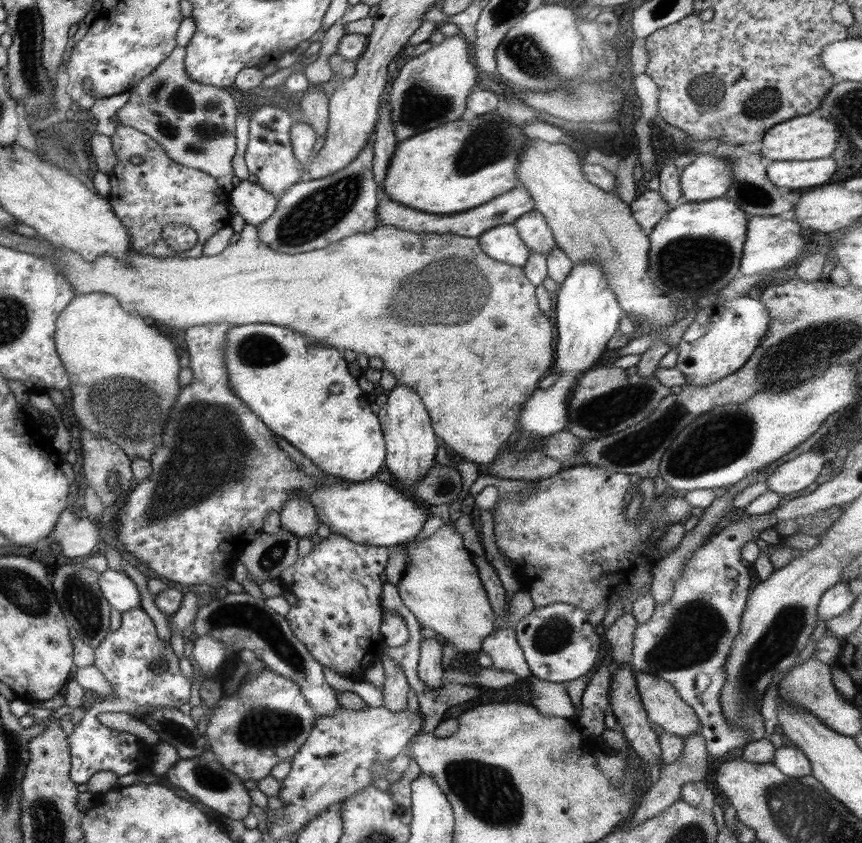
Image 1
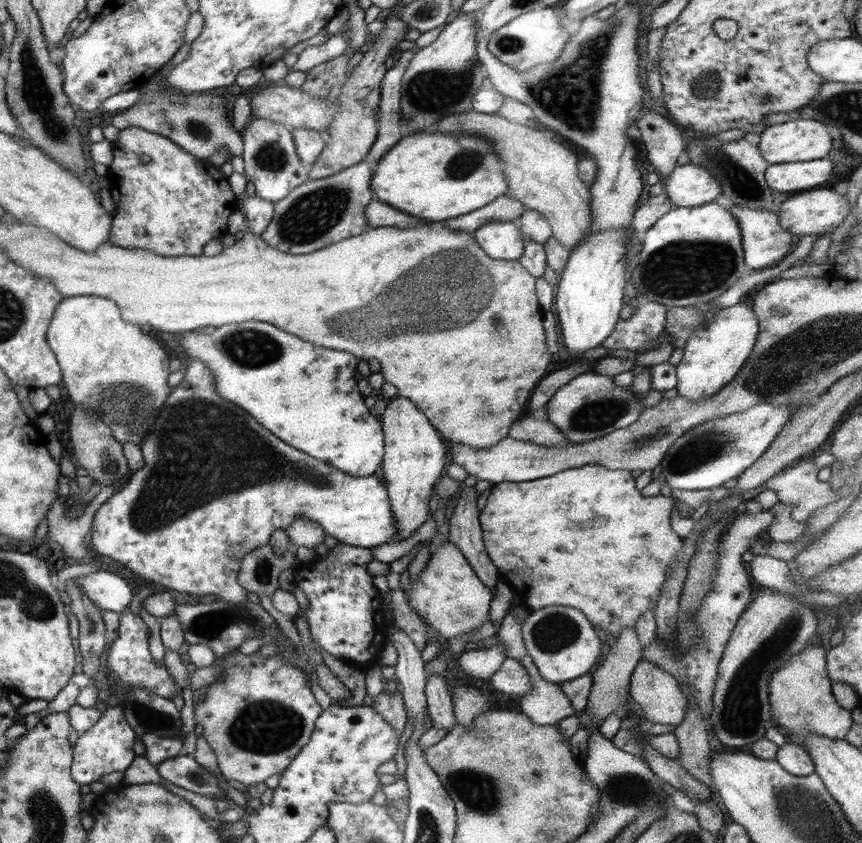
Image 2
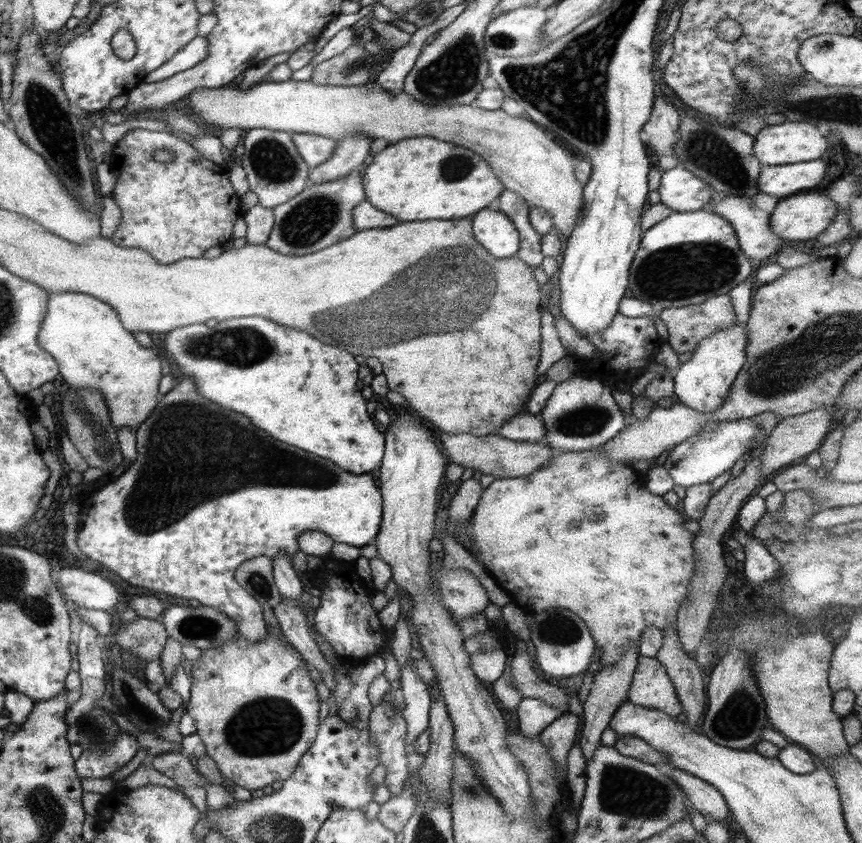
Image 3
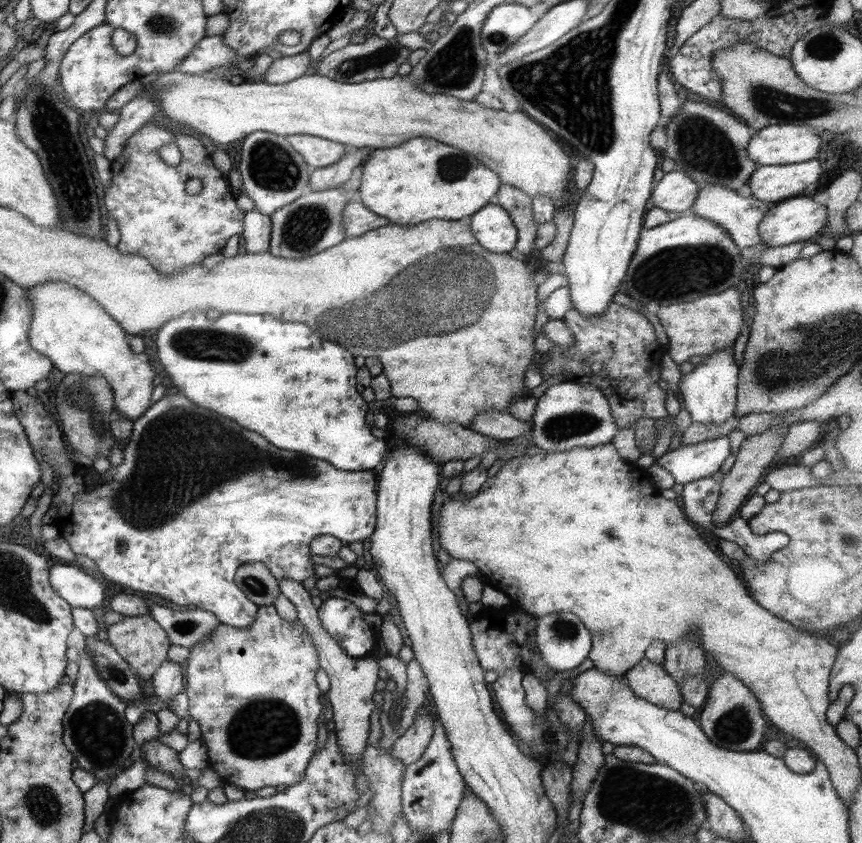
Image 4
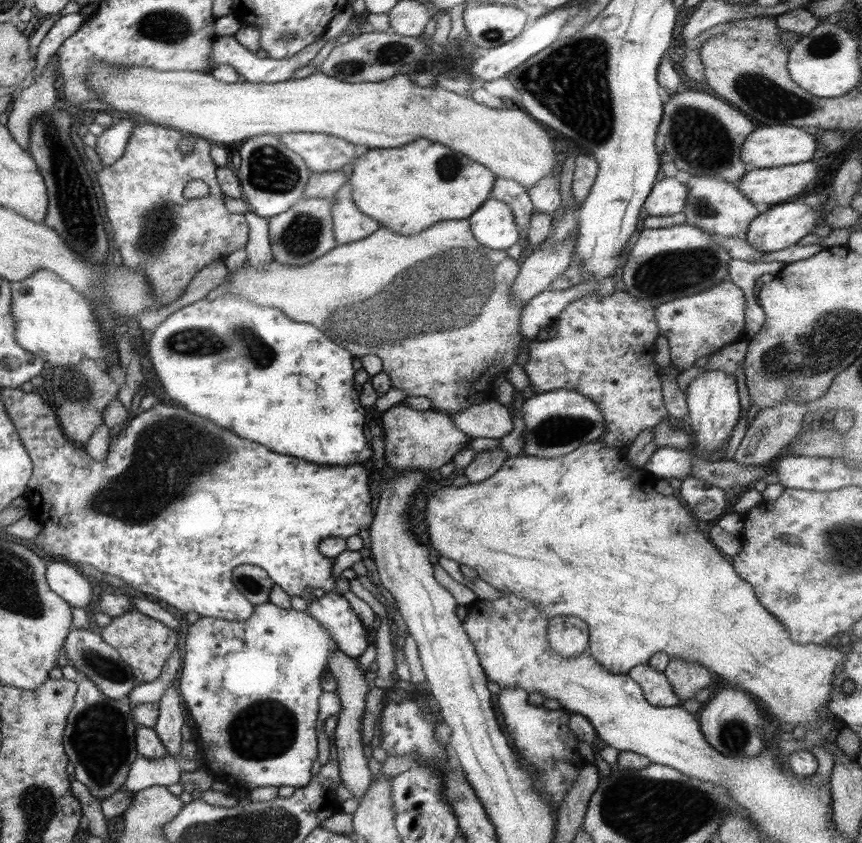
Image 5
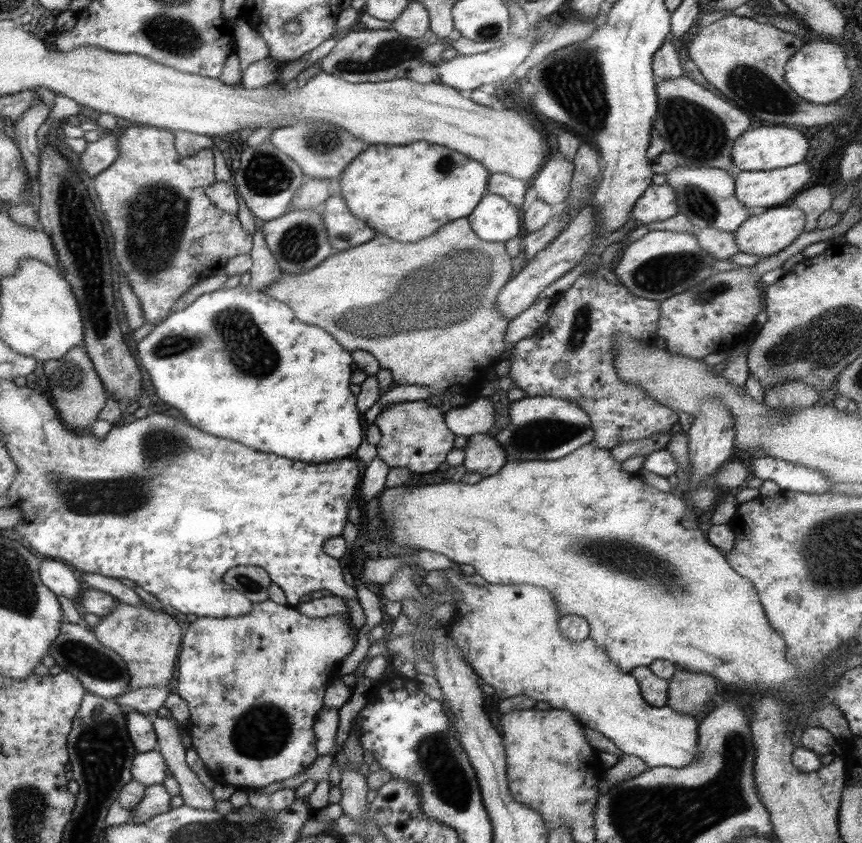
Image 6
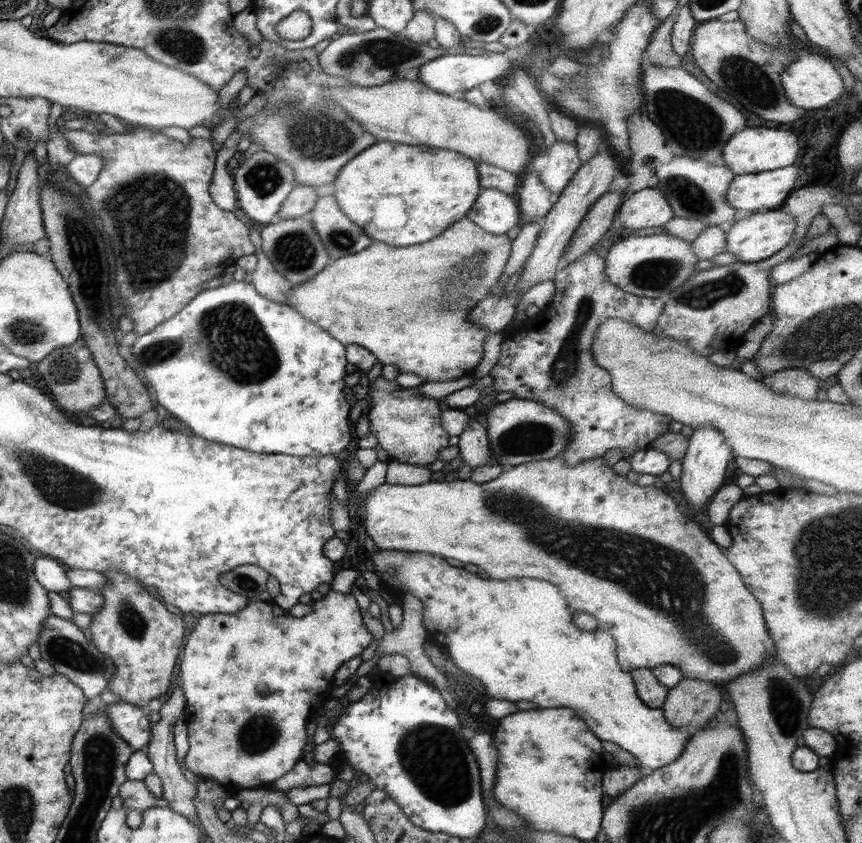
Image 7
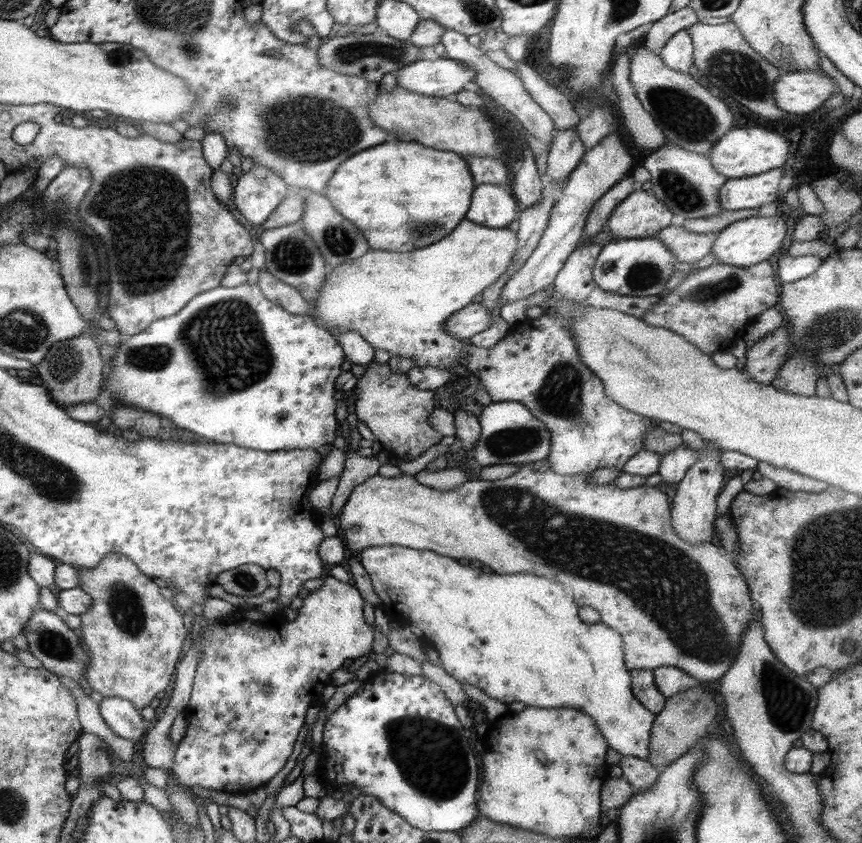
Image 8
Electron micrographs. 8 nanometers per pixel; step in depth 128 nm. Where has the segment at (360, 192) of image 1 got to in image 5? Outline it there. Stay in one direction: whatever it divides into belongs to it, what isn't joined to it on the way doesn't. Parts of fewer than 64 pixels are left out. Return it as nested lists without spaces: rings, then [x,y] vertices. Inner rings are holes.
[[[300,198],[286,212],[269,218],[267,230],[273,261],[284,265],[301,266],[335,248],[337,244],[333,237],[331,208],[332,199]]]

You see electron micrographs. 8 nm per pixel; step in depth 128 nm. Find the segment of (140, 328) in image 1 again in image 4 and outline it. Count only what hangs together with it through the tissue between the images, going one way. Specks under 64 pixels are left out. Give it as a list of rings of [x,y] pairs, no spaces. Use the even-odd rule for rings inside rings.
[[[43,282],[26,290],[33,317],[30,322],[30,346],[43,354],[65,374],[83,374],[87,378],[103,376],[111,386],[115,410],[127,420],[135,420],[150,406],[153,367],[145,354],[134,354],[125,341],[125,331],[103,310],[97,301],[67,282]]]

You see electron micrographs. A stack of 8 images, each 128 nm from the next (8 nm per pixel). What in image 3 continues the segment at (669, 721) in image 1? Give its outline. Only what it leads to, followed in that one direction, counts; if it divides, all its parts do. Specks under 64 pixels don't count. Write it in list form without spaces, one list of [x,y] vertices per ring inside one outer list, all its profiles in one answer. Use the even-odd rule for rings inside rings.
[[[637,656],[626,700],[635,706],[659,710],[671,718],[682,712],[672,682],[656,658]]]

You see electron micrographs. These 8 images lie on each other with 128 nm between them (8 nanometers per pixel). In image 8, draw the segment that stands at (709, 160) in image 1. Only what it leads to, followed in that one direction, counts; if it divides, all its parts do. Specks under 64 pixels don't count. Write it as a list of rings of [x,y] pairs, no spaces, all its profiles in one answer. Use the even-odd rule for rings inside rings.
[[[639,187],[628,194],[611,212],[607,220],[607,230],[613,236],[613,240],[630,238],[649,238],[656,236],[659,230],[669,226],[671,212],[667,210],[659,199],[649,191],[642,191]]]

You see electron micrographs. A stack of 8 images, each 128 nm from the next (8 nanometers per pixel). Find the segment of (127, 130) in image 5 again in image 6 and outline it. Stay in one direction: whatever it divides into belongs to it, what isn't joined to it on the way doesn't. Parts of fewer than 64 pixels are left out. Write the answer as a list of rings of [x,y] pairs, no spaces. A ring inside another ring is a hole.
[[[111,132],[109,136],[100,136],[95,142],[87,142],[86,148],[81,154],[79,154],[79,165],[87,173],[88,176],[94,178],[96,174],[103,172],[111,163],[115,160],[117,154],[119,154],[118,142],[119,132]]]

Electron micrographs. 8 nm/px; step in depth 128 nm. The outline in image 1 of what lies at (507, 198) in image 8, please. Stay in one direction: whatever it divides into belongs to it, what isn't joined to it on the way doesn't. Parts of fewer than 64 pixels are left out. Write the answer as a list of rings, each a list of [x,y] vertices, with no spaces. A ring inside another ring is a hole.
[[[501,224],[483,231],[477,238],[479,248],[493,260],[522,267],[530,250],[519,238],[513,224]]]

